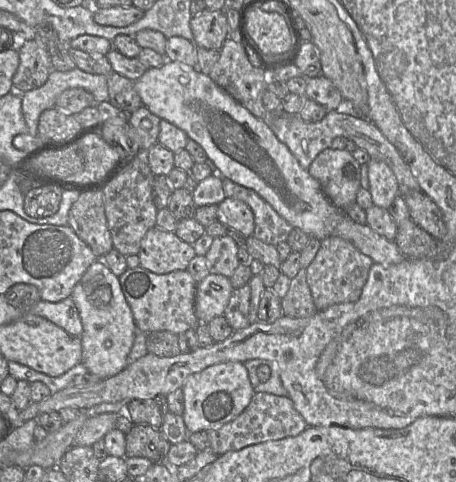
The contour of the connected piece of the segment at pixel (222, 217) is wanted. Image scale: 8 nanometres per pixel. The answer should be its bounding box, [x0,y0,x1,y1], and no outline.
[217,197,254,238]

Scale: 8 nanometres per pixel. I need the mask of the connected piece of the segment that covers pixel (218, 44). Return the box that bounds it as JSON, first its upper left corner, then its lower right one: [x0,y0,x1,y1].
[190,9,229,50]

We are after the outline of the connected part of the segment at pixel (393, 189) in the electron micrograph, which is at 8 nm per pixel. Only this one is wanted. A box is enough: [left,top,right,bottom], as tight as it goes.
[368,158,400,209]

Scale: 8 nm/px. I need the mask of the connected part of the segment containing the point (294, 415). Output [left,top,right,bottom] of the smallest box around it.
[207,392,307,456]

